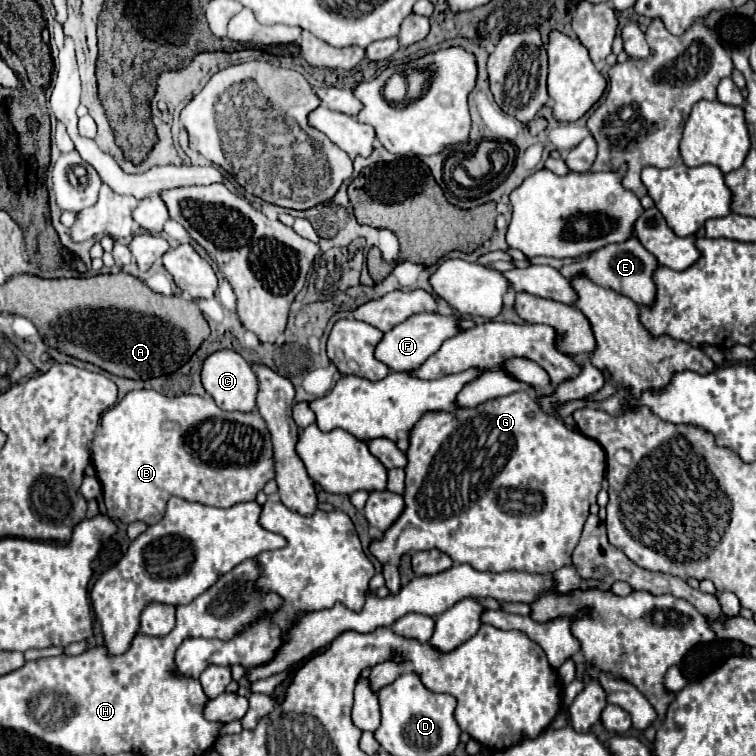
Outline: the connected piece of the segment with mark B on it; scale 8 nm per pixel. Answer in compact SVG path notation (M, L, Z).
M132 390L108 412L104 412L100 432L94 436L90 450L98 480L102 484L106 512L110 518L126 524L136 520L146 524L160 522L170 496L220 508L248 502L256 498L268 480L276 478L274 448L264 418L256 410L220 410L210 396L164 396L156 390Z

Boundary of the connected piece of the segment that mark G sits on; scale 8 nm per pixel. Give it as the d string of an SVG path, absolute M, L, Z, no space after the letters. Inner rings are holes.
M514 392L514 394L502 396L502 398L488 400L488 402L480 404L478 408L458 408L454 412L428 412L408 432L408 442L410 442L410 446L406 450L408 462L404 466L406 488L402 494L406 506L404 506L402 514L398 516L398 520L388 530L384 530L382 538L376 538L370 542L370 554L376 556L376 560L382 564L382 574L384 574L386 586L392 594L396 594L400 590L398 566L400 566L400 558L408 552L438 548L440 552L448 554L454 562L466 562L480 572L518 570L518 572L532 572L532 574L550 574L550 572L556 572L558 568L570 564L572 550L576 548L582 526L588 518L588 508L592 502L596 502L596 494L602 488L602 480L604 480L604 472L606 472L606 452L600 448L600 444L596 440L586 438L584 434L566 428L562 420L544 414L528 392Z

